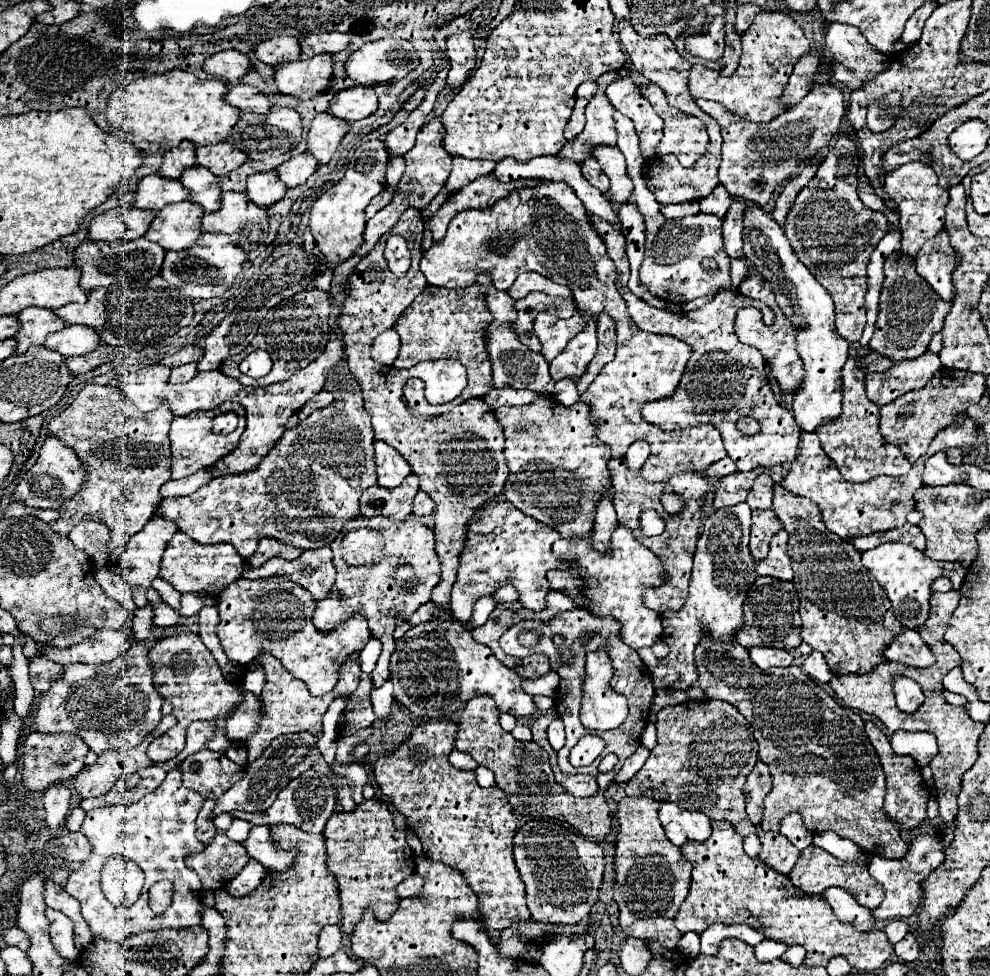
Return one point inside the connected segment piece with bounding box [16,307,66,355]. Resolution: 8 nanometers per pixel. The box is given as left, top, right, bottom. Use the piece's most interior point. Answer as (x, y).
(36, 324)

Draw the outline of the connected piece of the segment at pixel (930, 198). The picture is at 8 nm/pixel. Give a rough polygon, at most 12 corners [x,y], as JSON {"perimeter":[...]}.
{"perimeter":[[932,167],[885,175],[902,251],[914,257],[944,227],[948,189]]}

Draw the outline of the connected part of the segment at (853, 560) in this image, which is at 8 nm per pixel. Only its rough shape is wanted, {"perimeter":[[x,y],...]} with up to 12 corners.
{"perimeter":[[776,483],[802,639],[868,673],[904,629],[856,547]]}

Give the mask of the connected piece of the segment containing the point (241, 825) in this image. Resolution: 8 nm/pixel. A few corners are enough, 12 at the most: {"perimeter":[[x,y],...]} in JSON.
{"perimeter":[[234,819],[226,831],[232,841],[244,843],[252,825]]}

